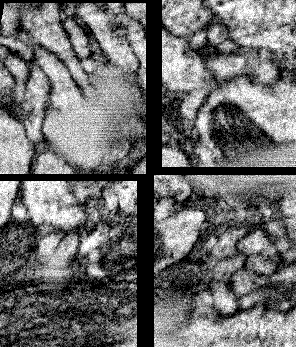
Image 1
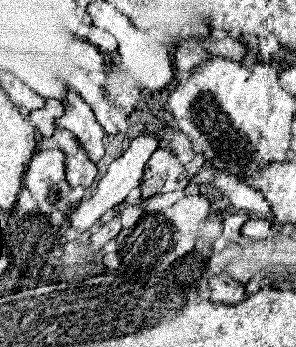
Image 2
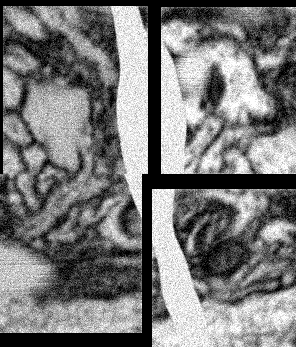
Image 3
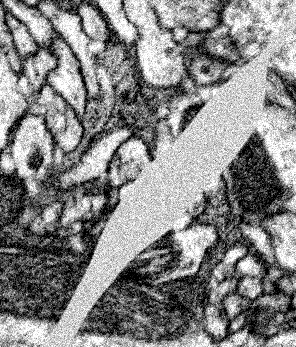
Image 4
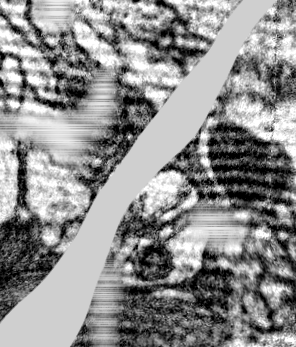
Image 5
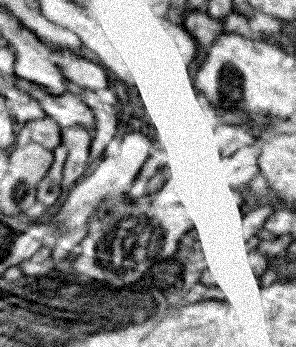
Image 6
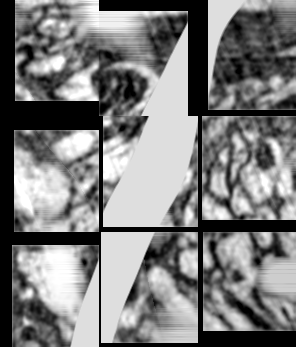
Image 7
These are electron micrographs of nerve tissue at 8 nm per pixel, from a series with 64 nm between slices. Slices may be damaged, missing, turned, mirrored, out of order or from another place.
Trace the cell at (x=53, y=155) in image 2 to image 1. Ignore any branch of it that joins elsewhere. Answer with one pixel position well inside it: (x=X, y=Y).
(x=45, y=189)

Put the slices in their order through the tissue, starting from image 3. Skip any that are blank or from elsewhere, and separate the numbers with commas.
3, 7, 6, 2, 4, 1, 5

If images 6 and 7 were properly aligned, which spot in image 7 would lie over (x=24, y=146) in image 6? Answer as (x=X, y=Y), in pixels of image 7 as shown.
(x=262, y=194)

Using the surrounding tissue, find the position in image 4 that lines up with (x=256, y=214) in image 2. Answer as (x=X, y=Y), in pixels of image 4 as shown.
(x=253, y=249)

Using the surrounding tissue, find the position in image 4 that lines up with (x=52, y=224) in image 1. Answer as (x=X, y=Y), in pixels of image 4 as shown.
(x=39, y=189)

